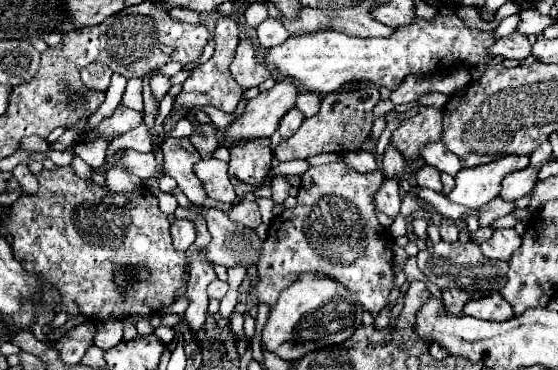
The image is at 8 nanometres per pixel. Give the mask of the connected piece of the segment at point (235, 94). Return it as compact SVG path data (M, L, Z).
M219 18L217 20L217 26L213 30L213 40L215 40L215 52L213 56L197 66L191 76L183 82L183 88L179 92L179 96L175 96L175 102L173 102L173 112L175 110L181 110L181 112L193 112L193 110L199 110L203 106L215 106L223 112L232 114L237 108L237 105L242 97L243 91L237 82L233 82L233 76L229 72L229 64L235 56L235 48L237 46L227 46L227 18Z

